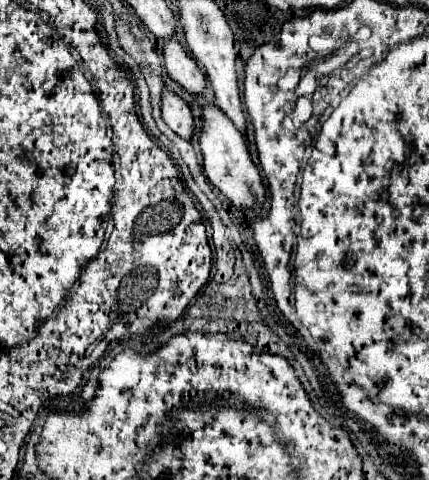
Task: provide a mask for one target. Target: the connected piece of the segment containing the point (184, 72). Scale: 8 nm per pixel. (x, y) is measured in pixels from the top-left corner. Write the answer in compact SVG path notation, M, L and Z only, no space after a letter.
M178 40L164 44L164 58L166 58L166 72L174 82L178 82L190 94L196 96L204 94L206 76Z

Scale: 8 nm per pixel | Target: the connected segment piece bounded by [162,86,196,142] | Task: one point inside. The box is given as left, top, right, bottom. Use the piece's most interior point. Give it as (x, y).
(175, 111)

